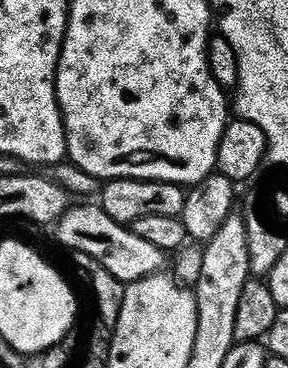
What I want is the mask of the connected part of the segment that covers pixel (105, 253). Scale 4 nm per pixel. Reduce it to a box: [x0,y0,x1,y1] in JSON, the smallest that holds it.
[55,202,167,285]

